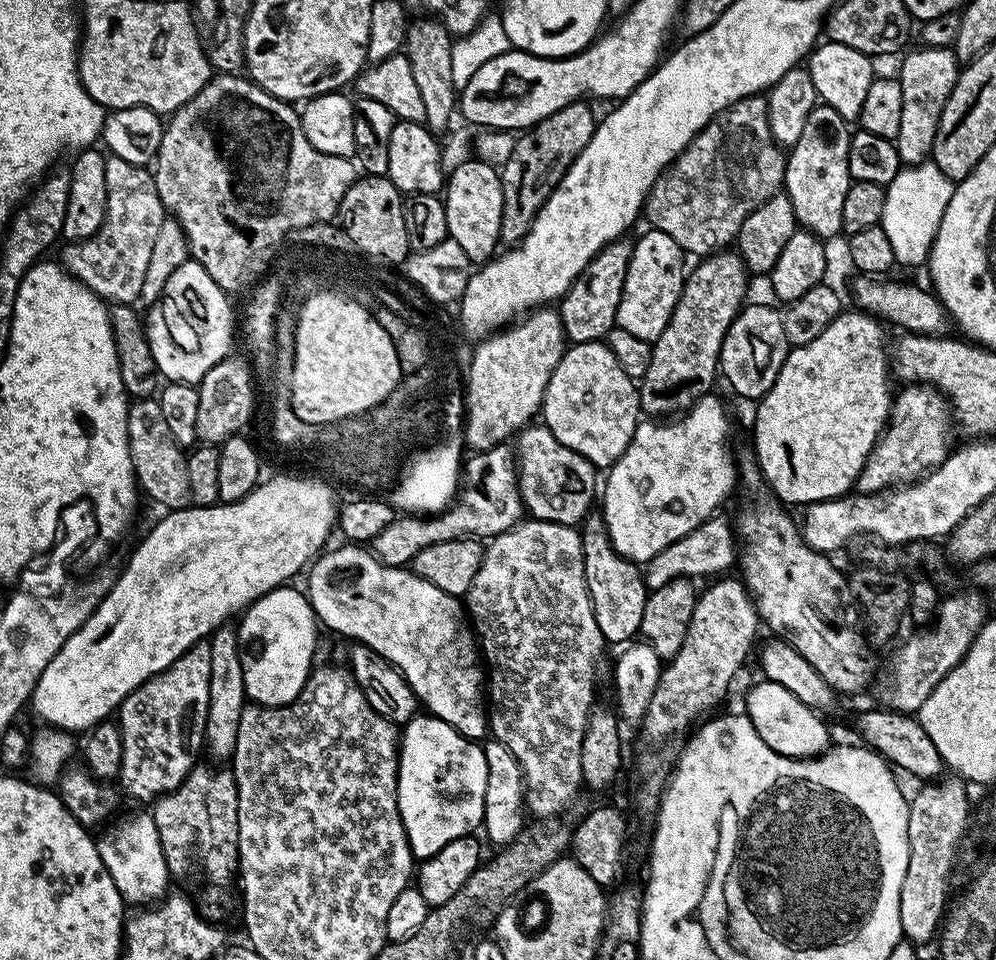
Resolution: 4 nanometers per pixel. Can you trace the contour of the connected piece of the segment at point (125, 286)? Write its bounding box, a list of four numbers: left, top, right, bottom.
[59,155,166,305]

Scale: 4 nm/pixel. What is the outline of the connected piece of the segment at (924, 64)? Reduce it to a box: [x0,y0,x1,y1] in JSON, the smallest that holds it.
[894,48,962,166]

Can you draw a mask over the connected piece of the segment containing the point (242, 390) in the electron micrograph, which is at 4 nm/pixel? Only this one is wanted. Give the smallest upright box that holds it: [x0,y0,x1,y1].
[196,354,256,446]

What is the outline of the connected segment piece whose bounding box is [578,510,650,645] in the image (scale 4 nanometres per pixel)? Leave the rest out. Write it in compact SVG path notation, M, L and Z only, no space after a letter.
M599 511L589 512L579 525L578 531L584 547L584 569L594 610L594 622L598 622L598 630L602 630L609 645L623 645L640 631L643 610L650 593L648 585L644 582L643 571L633 561L613 550L608 537L608 527Z

